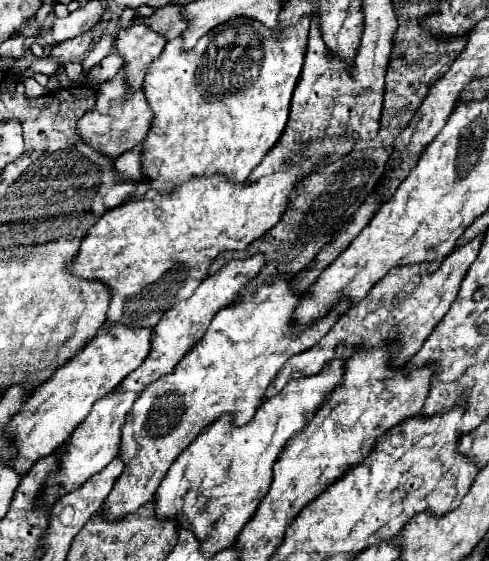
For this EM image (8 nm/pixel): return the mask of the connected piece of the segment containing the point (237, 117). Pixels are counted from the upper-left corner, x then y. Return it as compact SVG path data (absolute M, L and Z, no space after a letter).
M239 18L213 28L189 52L181 52L181 38L165 44L165 50L153 60L143 80L153 120L143 140L141 168L157 192L169 192L195 176L223 174L233 184L243 184L249 178L251 170L275 146L287 124L291 96L303 68L307 34L307 18L277 36L273 36L273 30L261 26L261 22Z

